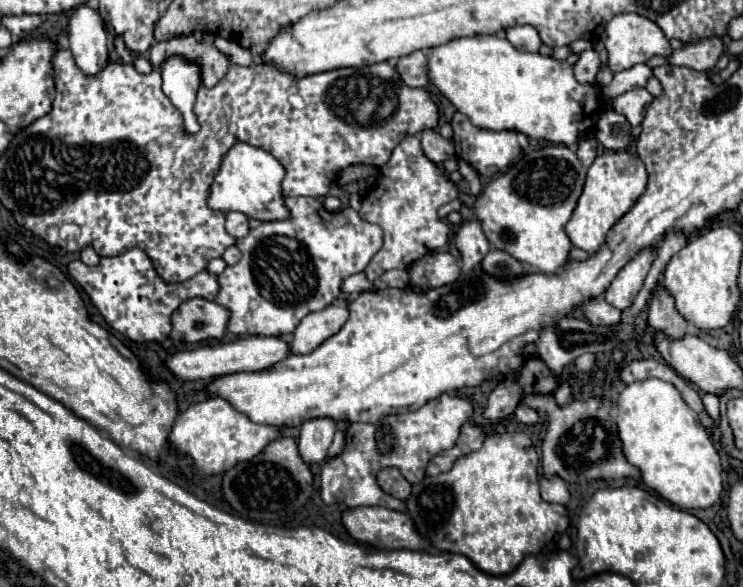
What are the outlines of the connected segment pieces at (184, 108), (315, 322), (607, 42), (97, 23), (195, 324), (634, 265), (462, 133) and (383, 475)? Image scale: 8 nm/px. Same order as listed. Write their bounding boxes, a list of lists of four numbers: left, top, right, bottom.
[[162,56,202,134],[290,304,348,354],[602,12,674,72],[68,2,110,74],[172,298,230,344],[604,248,656,310],[452,112,529,176],[376,466,412,500]]

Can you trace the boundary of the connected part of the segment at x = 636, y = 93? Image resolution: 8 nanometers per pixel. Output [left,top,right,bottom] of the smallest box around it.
[612,88,654,126]

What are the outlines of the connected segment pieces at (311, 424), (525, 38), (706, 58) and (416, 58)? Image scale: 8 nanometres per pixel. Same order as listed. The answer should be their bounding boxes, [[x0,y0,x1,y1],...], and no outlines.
[[298,418,336,464],[506,26,542,52],[668,36,724,72],[396,50,430,88]]

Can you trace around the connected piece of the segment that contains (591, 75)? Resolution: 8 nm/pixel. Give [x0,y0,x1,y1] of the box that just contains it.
[574,50,600,84]

